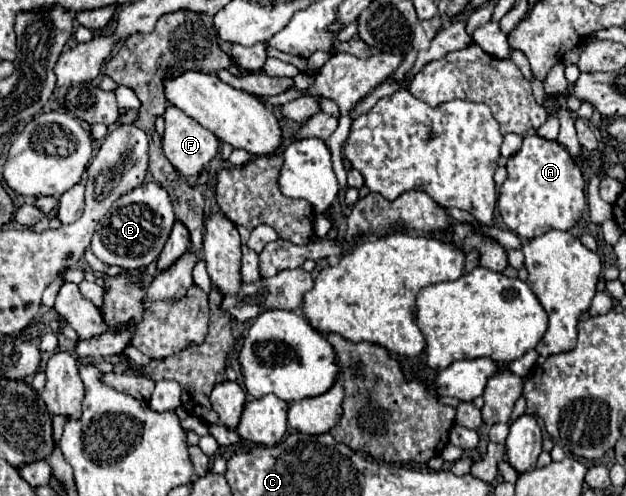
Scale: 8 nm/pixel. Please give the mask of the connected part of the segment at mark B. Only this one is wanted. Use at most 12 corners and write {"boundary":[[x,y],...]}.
{"boundary":[[165,189],[125,193],[97,223],[91,251],[147,267],[175,223]]}

